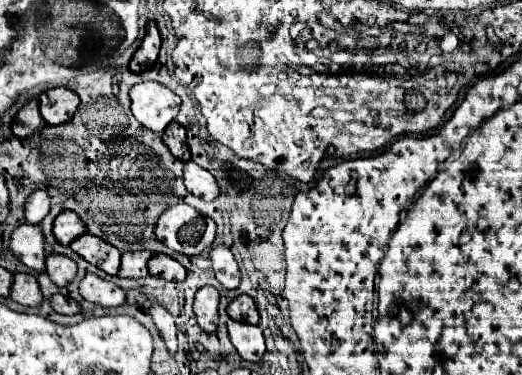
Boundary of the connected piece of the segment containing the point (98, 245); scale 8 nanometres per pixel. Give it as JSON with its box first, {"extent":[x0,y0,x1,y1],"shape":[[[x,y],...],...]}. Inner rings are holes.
{"extent":[71,234,121,274],"shape":[[[83,234],[81,238],[71,242],[71,250],[83,256],[89,264],[101,268],[107,274],[117,274],[119,262],[121,262],[121,252],[107,244],[103,238],[93,236],[93,234]]]}

